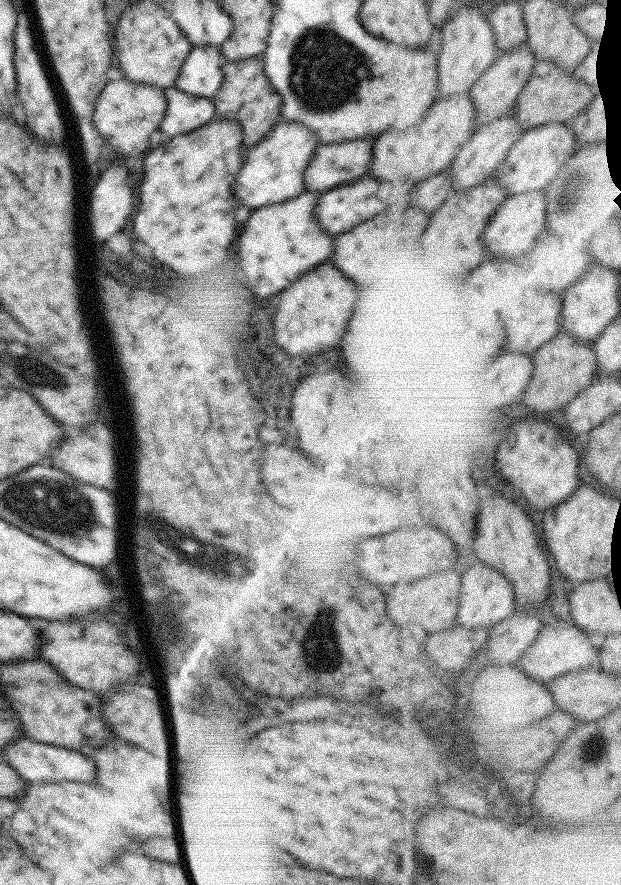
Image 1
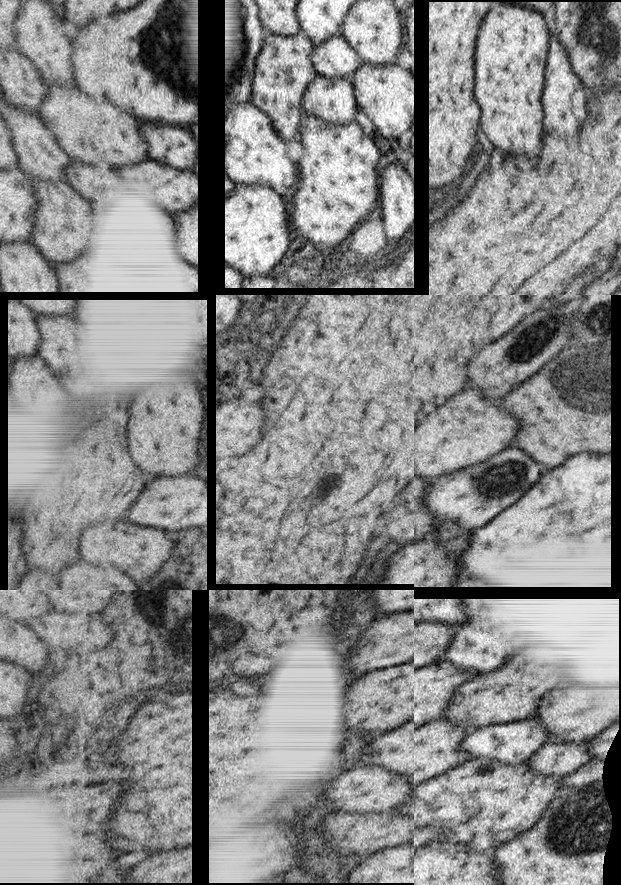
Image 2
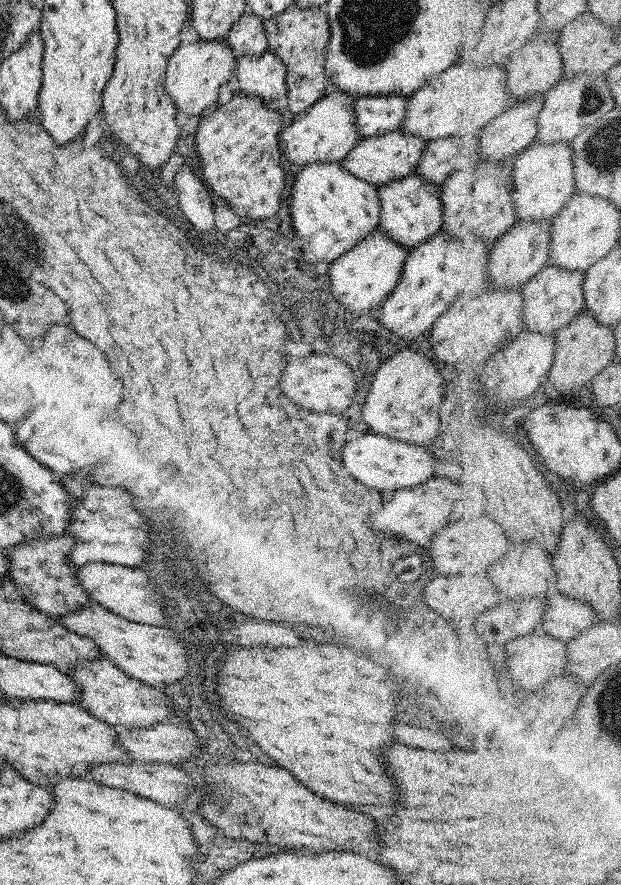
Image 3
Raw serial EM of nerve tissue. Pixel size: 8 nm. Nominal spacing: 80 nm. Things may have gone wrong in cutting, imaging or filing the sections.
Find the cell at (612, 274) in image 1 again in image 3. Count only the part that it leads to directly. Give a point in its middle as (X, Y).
(613, 288)

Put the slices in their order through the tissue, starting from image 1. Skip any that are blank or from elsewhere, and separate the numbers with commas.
1, 2, 3

